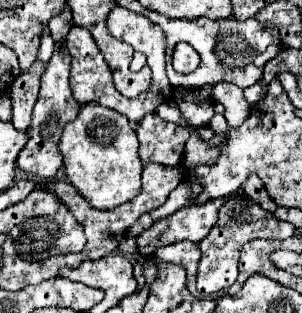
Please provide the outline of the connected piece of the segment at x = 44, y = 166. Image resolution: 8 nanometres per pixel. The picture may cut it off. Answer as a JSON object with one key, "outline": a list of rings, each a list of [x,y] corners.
{"outline":[[[60,40],[56,42],[54,54],[46,66],[46,72],[42,76],[42,84],[40,84],[40,94],[32,112],[32,124],[28,128],[30,132],[30,140],[28,144],[22,148],[16,164],[20,170],[34,174],[38,178],[54,178],[56,172],[62,168],[62,154],[58,150],[58,142],[60,142],[60,134],[64,130],[64,124],[74,120],[80,104],[74,100],[72,92],[70,92],[70,54],[66,52],[66,42]]]}

